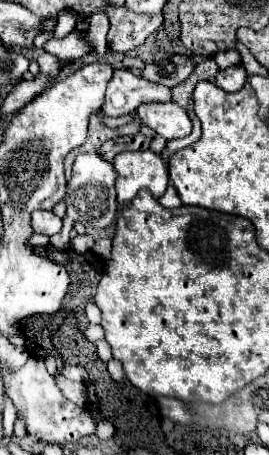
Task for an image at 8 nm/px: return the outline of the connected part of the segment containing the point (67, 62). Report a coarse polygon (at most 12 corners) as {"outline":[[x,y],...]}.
{"outline":[[86,32],[50,38],[44,50],[62,68],[82,64],[94,52]]}

